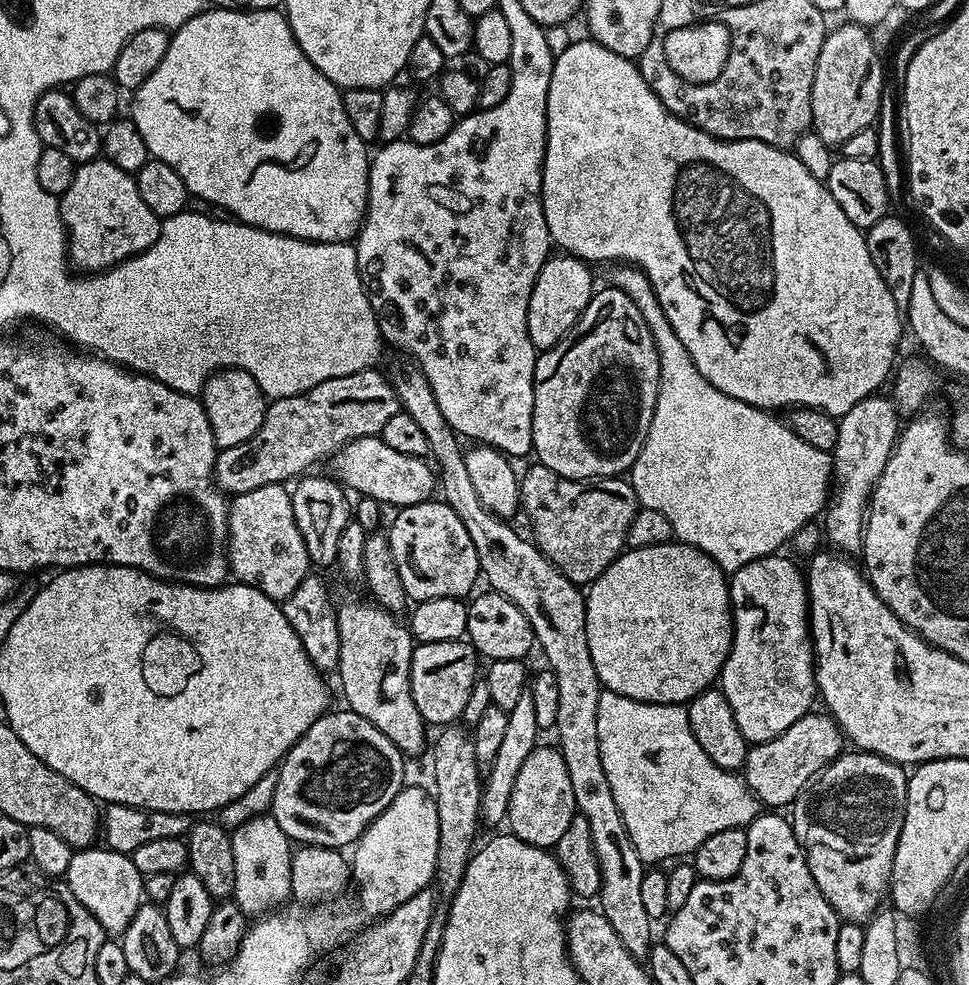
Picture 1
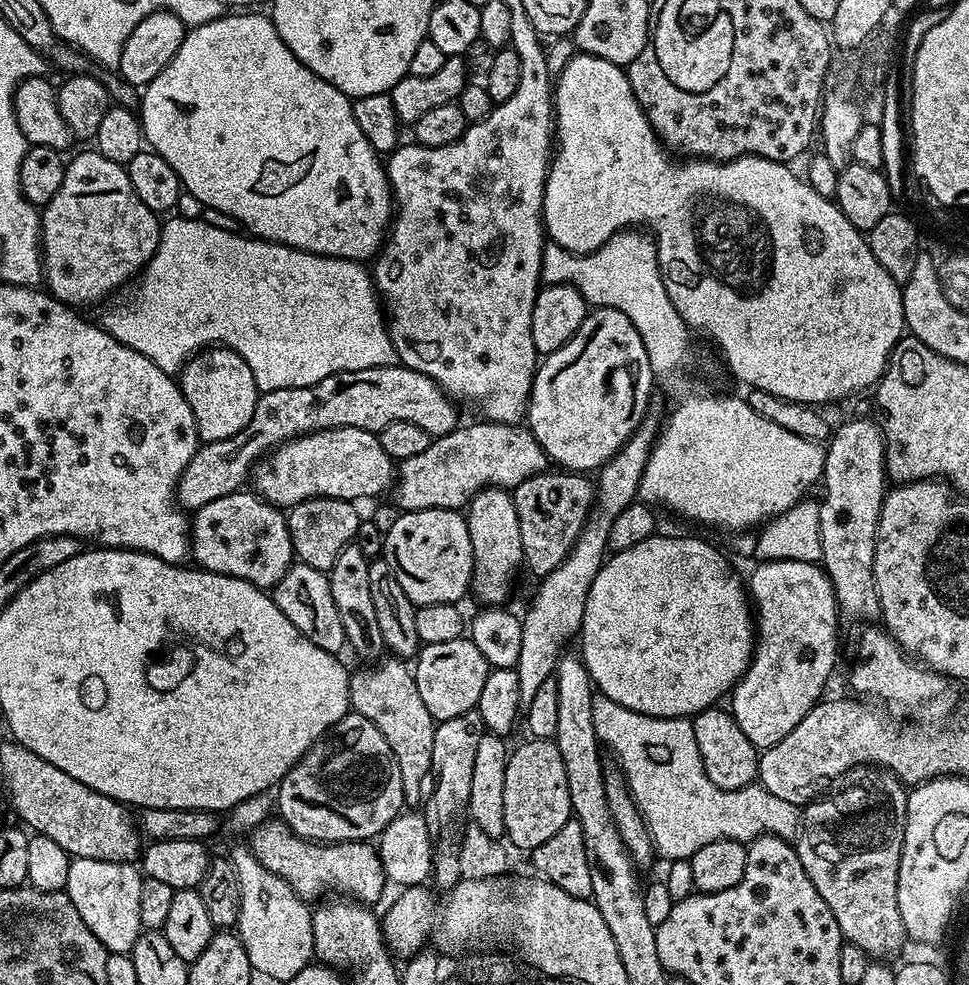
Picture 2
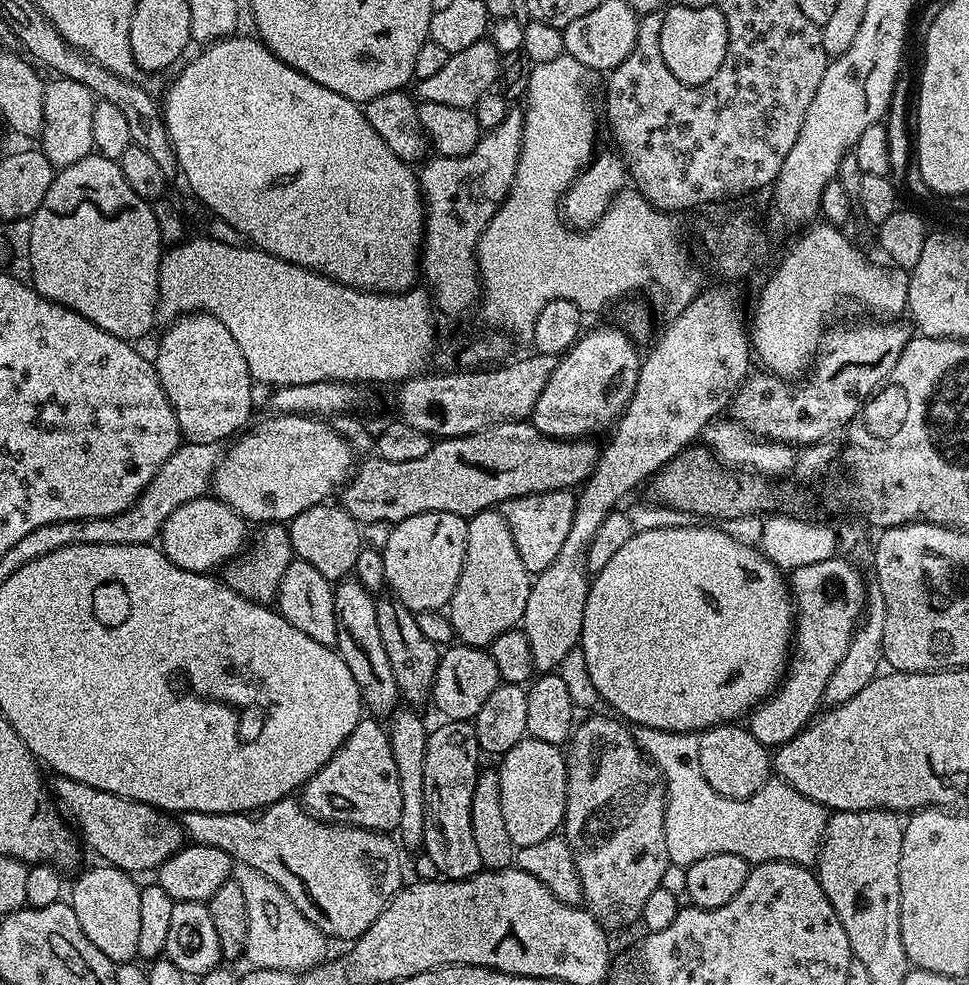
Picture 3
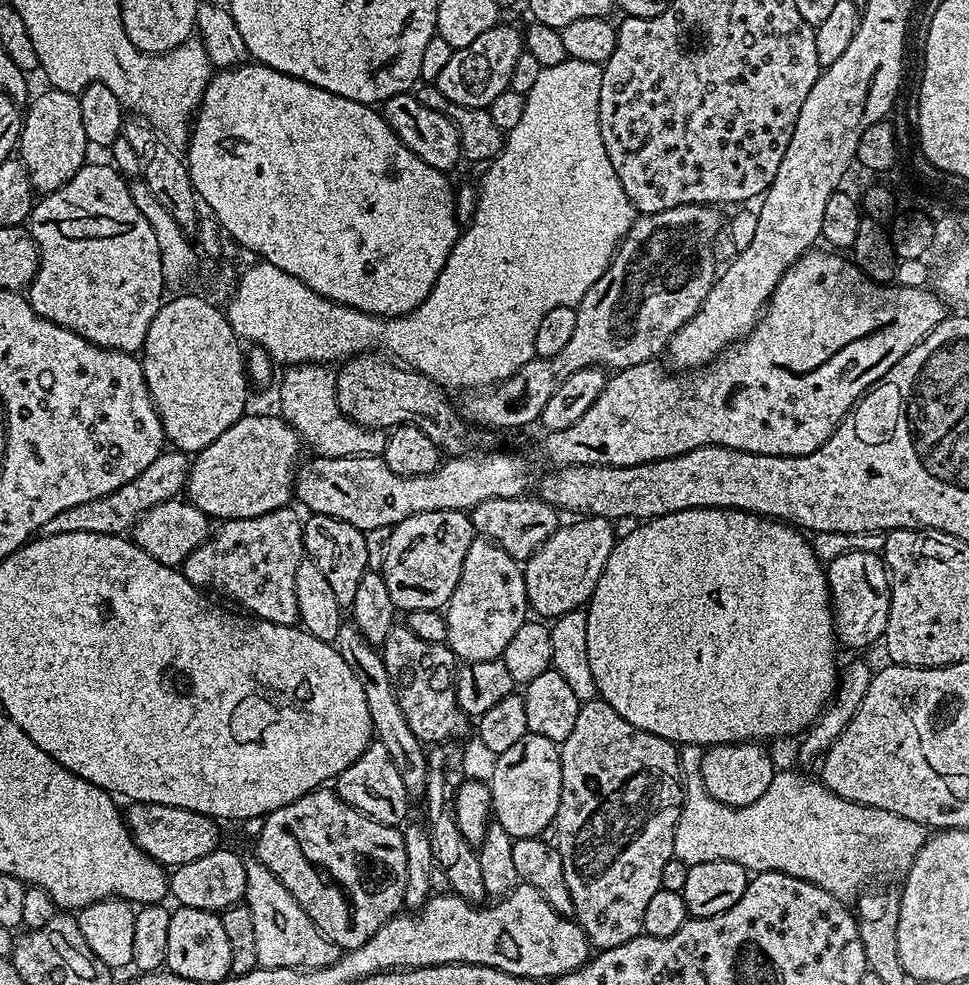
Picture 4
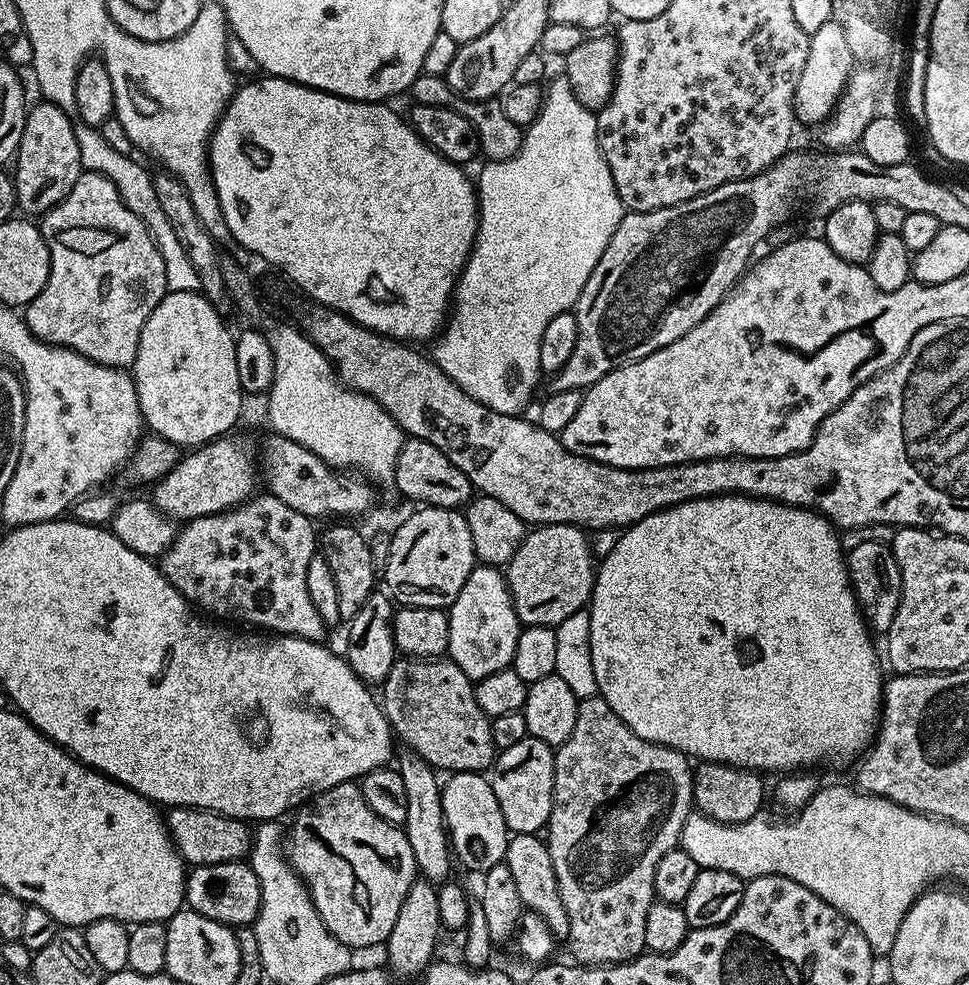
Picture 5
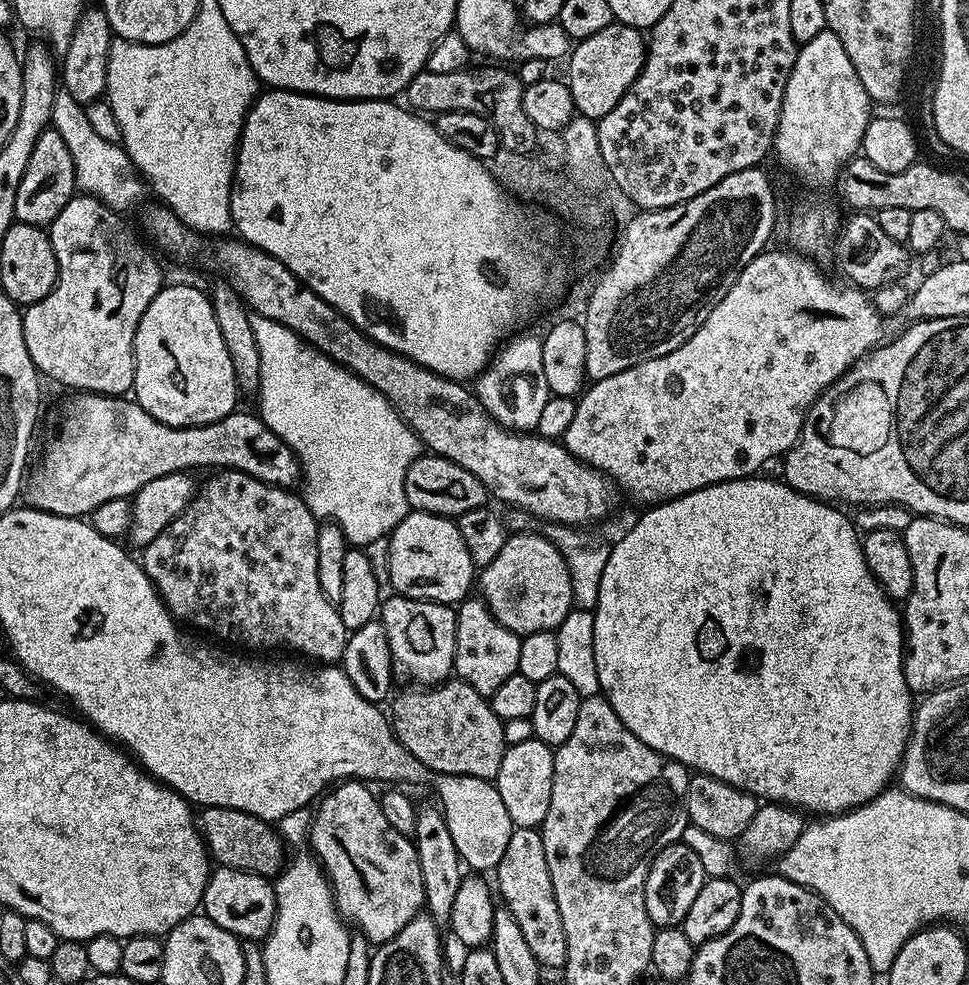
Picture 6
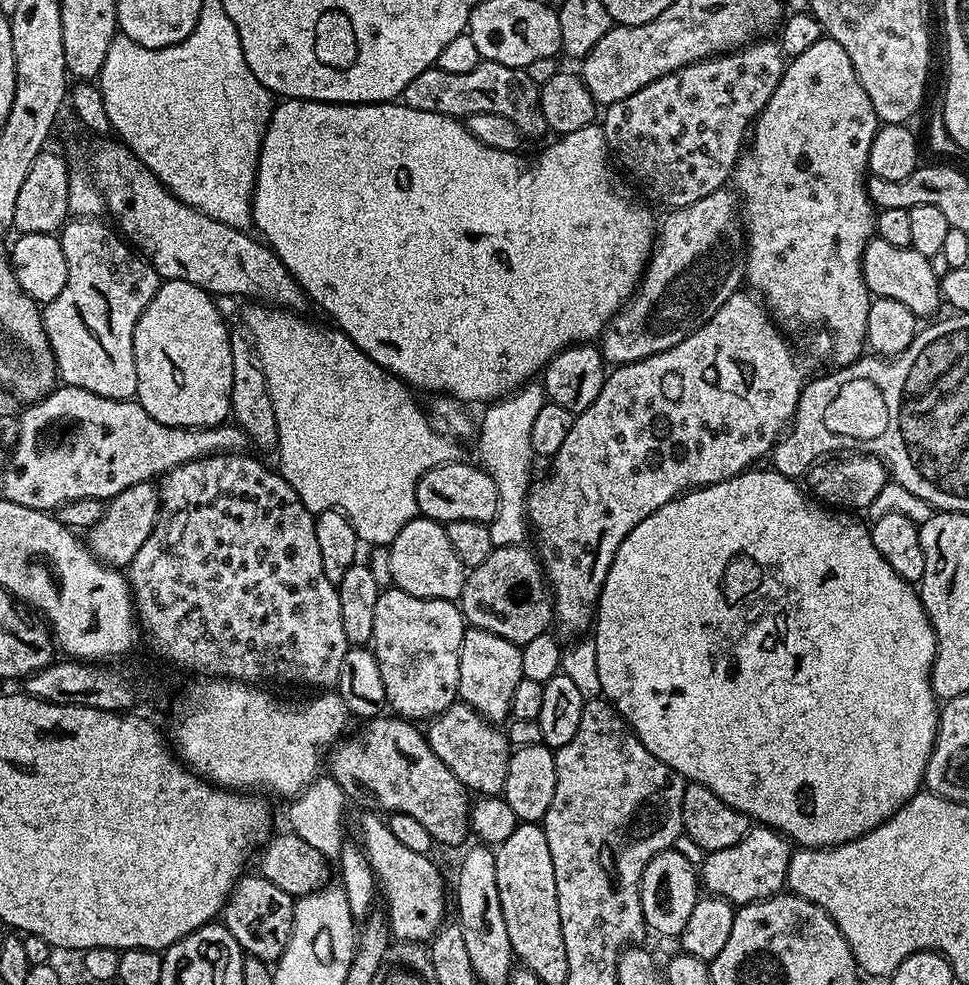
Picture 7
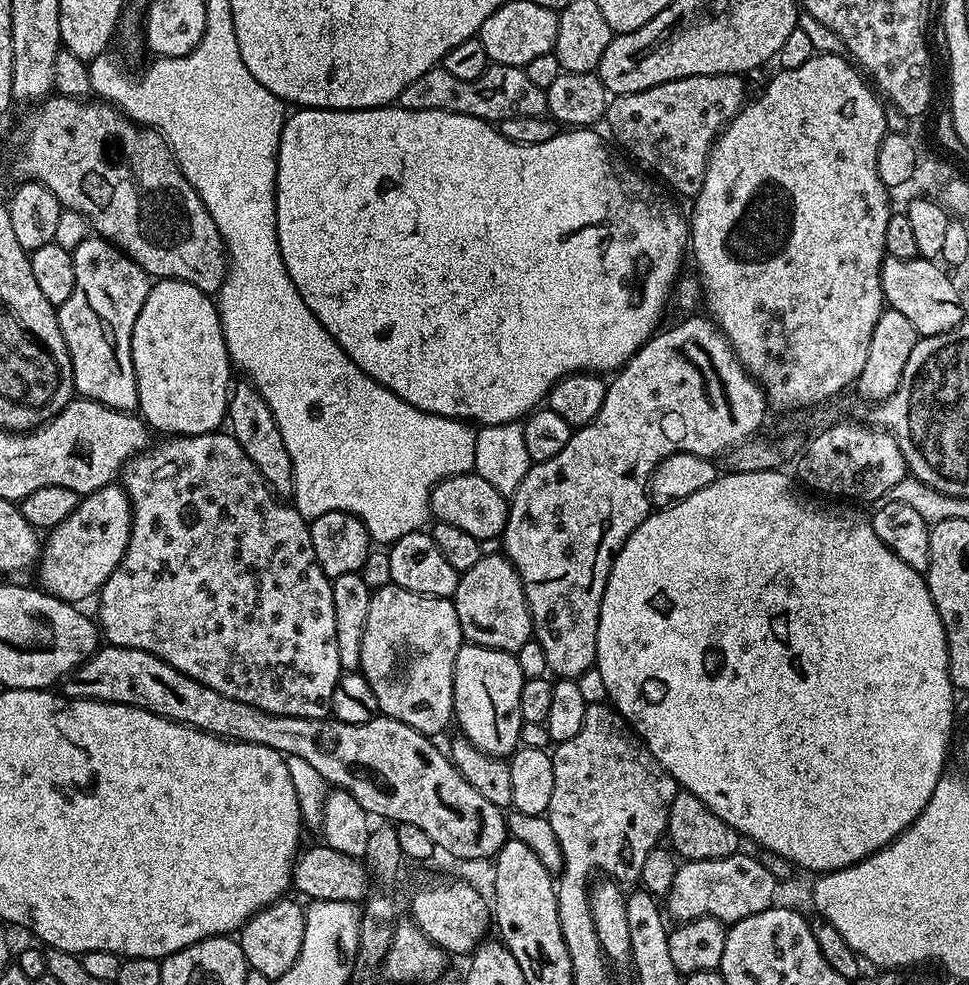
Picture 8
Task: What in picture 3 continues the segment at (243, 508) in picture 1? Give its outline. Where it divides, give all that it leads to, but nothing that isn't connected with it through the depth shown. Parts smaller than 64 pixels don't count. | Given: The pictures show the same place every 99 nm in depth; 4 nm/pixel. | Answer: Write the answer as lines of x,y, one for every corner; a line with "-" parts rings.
205,494
194,498
194,502
186,502
186,506
178,506
178,510
166,518
158,537
158,547
174,566
208,574
244,551
244,527
244,517
236,513
231,504
217,500
215,495

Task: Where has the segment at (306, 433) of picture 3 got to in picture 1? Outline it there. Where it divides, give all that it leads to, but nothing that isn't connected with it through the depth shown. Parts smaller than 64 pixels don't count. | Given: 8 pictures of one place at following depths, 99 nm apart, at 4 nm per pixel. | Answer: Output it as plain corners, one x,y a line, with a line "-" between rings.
367,436
350,442
345,448
339,448
331,457
331,475
360,496
370,496
379,504
393,504
399,508
408,508
420,504
423,500
433,499
438,488
438,476
433,465
423,456
398,454
398,450
386,446
379,436

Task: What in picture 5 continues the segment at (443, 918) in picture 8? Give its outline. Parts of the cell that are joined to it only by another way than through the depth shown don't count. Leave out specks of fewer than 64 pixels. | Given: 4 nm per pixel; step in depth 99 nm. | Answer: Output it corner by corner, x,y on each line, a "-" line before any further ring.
356,782
327,788
291,820
286,828
288,862
308,887
330,934
353,950
383,945
398,922
406,890
418,878
403,827
374,814

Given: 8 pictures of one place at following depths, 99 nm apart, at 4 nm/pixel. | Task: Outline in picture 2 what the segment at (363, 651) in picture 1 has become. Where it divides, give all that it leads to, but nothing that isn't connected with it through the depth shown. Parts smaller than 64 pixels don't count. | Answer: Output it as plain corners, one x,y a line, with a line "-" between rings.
384,658
371,666
364,666
361,672
353,671
348,689
352,699
351,711
362,714
362,718
370,718
370,722
382,730
382,738
386,738
390,750
394,750
394,762
398,762
398,771
402,774
405,805
420,804
420,787
433,771
431,759
437,721
422,703
413,669
399,658

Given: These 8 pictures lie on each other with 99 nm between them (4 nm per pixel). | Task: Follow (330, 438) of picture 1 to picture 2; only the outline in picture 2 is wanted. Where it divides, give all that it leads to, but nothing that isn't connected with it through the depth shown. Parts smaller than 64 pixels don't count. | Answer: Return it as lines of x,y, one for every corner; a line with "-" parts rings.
403,366
339,372
310,386
260,392
254,418
238,434
197,447
176,483
176,503
181,509
195,510
206,506
206,502
241,491
247,480
249,483
256,465
278,445
327,428
358,426
378,434
390,422
414,422
414,426
422,426
434,438
445,436
458,426
455,407
435,380

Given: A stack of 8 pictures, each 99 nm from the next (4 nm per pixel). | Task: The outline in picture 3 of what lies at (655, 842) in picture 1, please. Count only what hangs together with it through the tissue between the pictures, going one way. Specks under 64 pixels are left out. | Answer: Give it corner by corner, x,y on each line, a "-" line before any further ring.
637,727
634,735
636,745
662,777
666,850
671,863
687,866
710,854
738,854
752,866
767,864
769,860
789,860
791,864
808,866
817,859
829,817
823,804
806,798
797,788
792,788
779,778
769,779
768,783
762,786
762,790
758,790
758,794
750,798
731,800
715,792
710,782
702,778
702,766
698,766
700,737
697,733

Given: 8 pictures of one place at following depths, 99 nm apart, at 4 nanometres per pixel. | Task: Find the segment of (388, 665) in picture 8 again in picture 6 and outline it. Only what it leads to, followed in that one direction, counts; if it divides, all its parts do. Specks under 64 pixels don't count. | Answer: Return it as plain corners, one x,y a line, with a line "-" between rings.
393,594
380,605
378,619
384,625
392,655
392,675
416,686
442,684
456,667
456,608

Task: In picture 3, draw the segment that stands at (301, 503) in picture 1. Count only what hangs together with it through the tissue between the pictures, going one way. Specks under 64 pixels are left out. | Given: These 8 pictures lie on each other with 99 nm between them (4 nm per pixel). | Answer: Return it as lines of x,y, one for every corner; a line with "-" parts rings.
336,502
315,504
310,506
310,510
302,510
302,514
290,521
287,529
293,553
299,559
310,562
322,578
339,582
355,569
355,559
362,547
362,528
344,507
332,503

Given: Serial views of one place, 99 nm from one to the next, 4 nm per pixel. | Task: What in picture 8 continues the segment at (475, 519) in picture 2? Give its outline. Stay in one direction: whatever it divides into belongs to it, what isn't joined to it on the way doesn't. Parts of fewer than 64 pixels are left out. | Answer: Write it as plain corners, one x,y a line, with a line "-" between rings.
461,644
454,662
454,702
452,711
459,731
471,744
491,756
511,757
521,747
521,718
518,697
522,695
524,675
511,652
486,646

